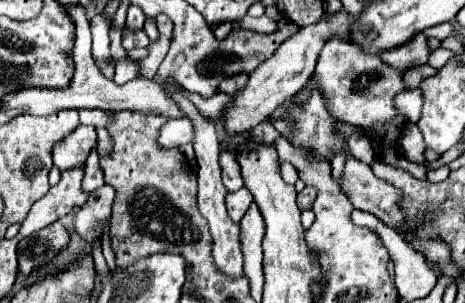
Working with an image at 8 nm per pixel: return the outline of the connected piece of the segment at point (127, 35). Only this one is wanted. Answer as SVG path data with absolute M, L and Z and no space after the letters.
M124 30L122 32L122 46L126 50L132 50L132 48L146 48L148 46L148 36L140 30L140 32L128 32Z

